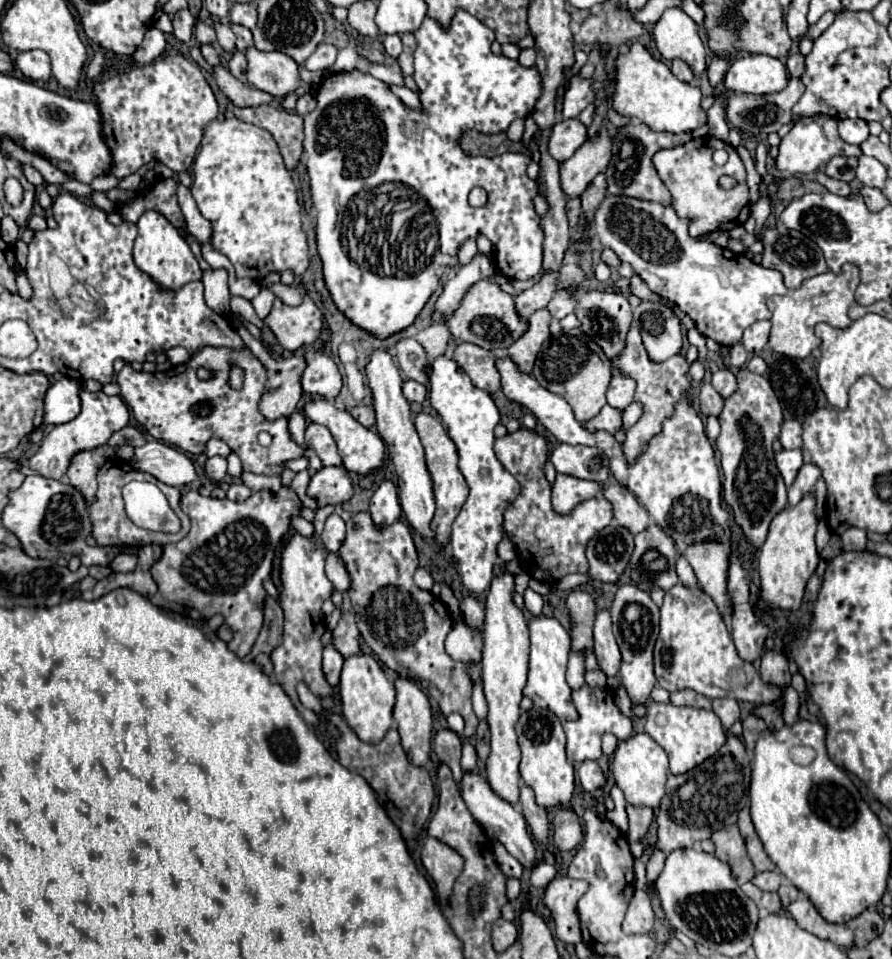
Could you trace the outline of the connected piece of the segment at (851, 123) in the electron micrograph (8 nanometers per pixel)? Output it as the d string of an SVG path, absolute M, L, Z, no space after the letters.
M845 119L845 121L839 121L839 137L845 143L861 145L869 137L869 127L863 119Z

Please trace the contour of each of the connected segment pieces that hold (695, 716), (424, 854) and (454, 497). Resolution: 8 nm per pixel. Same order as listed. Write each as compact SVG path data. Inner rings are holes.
M651 703L647 707L647 723L645 733L659 743L667 757L669 757L669 769L673 775L681 775L703 763L707 757L711 757L719 747L725 743L725 731L721 727L719 717L713 711L695 709L695 707L675 707L671 703Z
M425 837L423 847L421 847L421 861L423 861L427 873L435 881L437 895L441 899L449 897L455 879L463 871L463 857L459 853L451 851L451 847L447 847L445 843L441 843L433 837Z
M419 413L415 417L415 427L417 427L417 433L421 437L421 443L425 447L425 459L427 459L427 471L433 479L433 493L435 493L435 515L433 515L433 521L431 521L431 531L435 533L433 537L433 543L439 547L439 549L445 549L445 545L449 543L449 535L451 535L451 525L455 521L455 515L459 515L459 507L463 507L465 499L467 499L467 483L457 467L457 449L455 449L455 443L451 441L451 437L447 435L447 431L443 429L443 423L437 419L437 417L431 417L429 413Z

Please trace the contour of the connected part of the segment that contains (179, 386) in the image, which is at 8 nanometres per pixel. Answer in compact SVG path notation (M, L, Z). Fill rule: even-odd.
M205 347L197 351L189 363L173 367L165 373L139 373L129 363L125 363L123 369L117 373L117 385L121 389L123 401L127 403L139 425L143 425L155 439L179 447L187 453L203 453L207 441L211 437L217 437L223 439L239 455L245 471L277 477L283 473L285 461L303 457L303 449L289 437L287 419L271 423L265 421L259 413L257 403L265 393L265 367L249 349L233 351ZM199 367L211 367L215 375L209 381L199 381ZM231 367L241 367L245 373L241 389L229 387ZM261 431L267 431L273 437L269 447L259 445L257 435Z

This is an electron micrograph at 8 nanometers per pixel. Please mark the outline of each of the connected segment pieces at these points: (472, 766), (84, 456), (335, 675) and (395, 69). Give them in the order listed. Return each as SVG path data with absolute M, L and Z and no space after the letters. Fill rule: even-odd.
M465 741L463 743L463 757L461 757L461 771L467 773L467 771L475 771L477 769L477 753L475 753L475 747Z
M101 445L91 451L81 451L73 457L71 467L67 471L67 481L87 499L87 505L95 503L95 491L97 491L97 481L95 475L99 467L113 457L113 447Z
M333 643L325 645L325 649L323 649L323 673L333 687L337 687L337 683L339 683L341 667L343 667L343 655L339 655L339 651L335 651Z
M395 62L390 67L379 64L372 64L370 67L366 68L364 72L370 73L388 85L404 85L401 69L397 62Z

